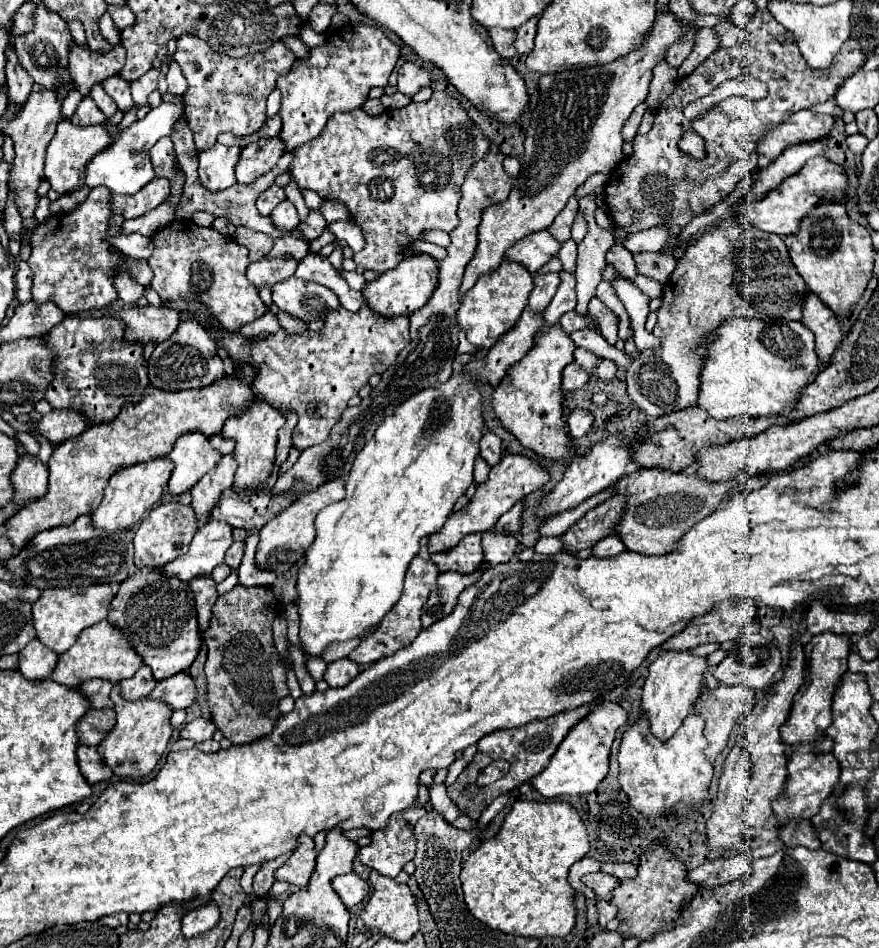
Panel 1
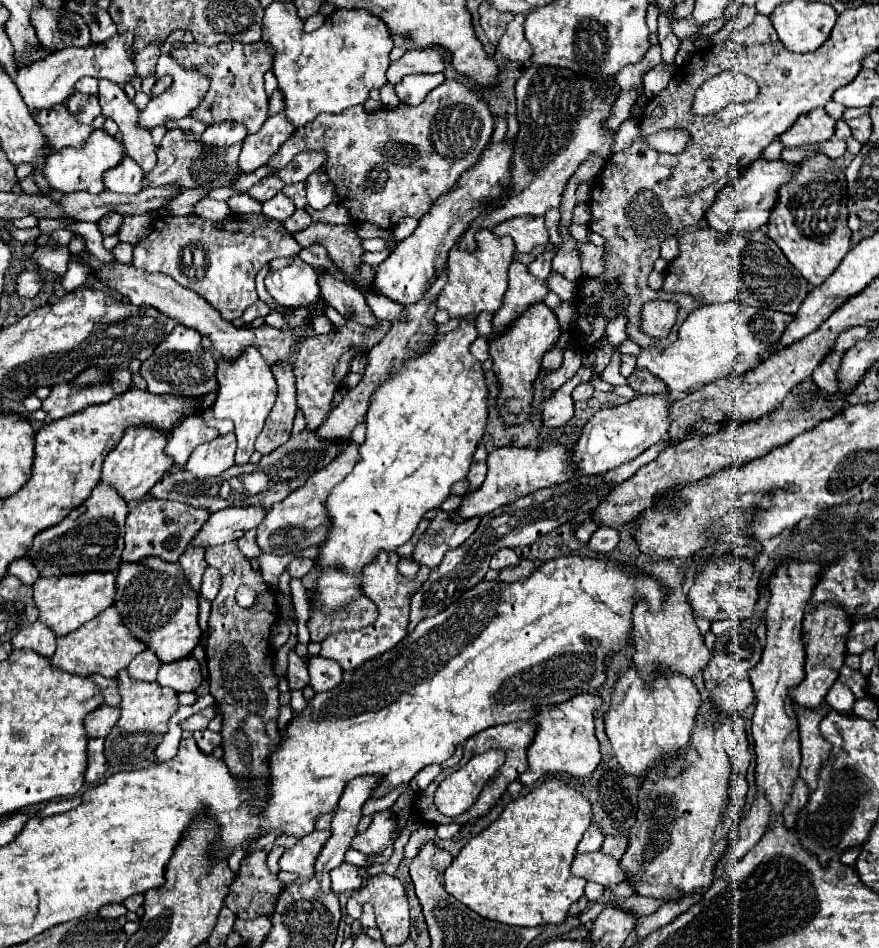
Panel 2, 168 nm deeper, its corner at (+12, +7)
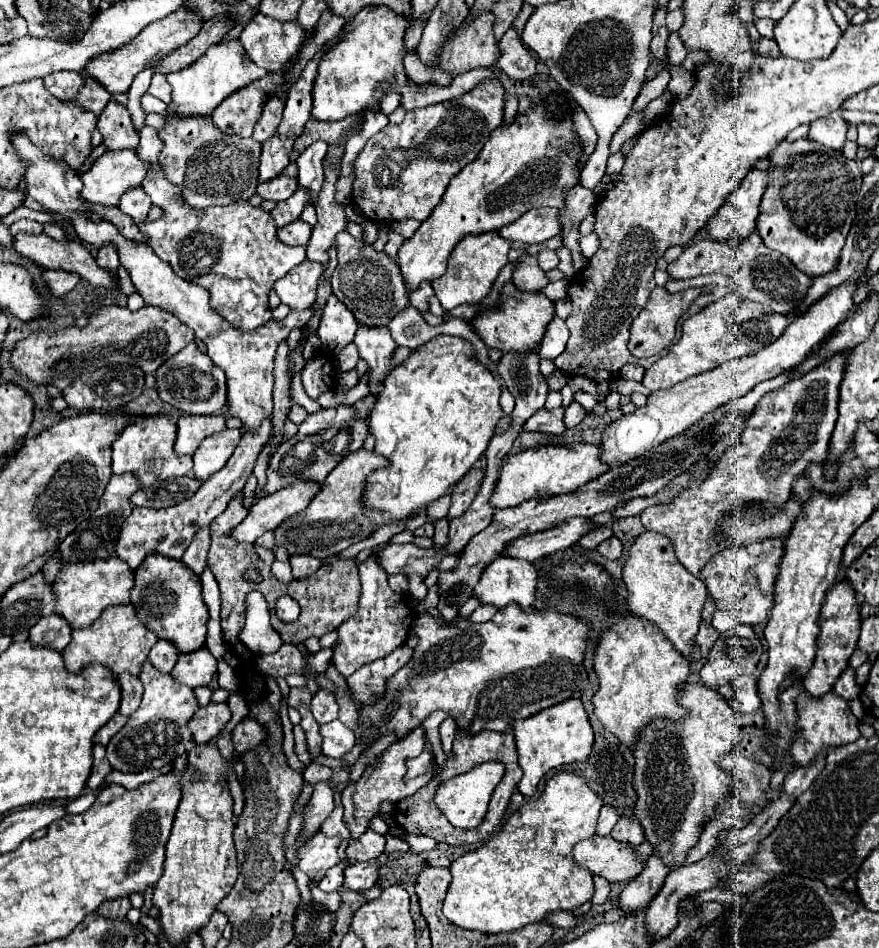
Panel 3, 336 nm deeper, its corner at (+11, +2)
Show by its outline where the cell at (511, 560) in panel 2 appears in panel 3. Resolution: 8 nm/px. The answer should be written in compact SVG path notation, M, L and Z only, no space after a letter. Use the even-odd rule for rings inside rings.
M499 556L485 568L481 582L475 586L475 596L483 604L493 602L495 606L505 606L509 602L517 602L521 604L521 608L529 608L531 602L535 600L535 582L537 582L537 570L533 564L509 556Z

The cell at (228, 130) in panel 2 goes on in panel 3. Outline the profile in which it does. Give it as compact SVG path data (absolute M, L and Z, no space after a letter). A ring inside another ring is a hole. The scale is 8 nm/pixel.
M269 74L269 82L257 80L249 86L233 92L229 98L225 98L211 114L213 124L223 134L235 134L241 138L249 138L253 134L253 126L257 118L261 116L261 106L265 96L271 96L277 86L281 86L285 80L281 74Z

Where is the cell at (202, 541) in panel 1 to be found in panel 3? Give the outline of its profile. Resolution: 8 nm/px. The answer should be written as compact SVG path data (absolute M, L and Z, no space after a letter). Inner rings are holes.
M301 482L301 486L287 486L275 494L257 500L245 520L231 530L237 542L255 542L265 532L277 528L285 518L301 512L309 500L319 492L317 482Z

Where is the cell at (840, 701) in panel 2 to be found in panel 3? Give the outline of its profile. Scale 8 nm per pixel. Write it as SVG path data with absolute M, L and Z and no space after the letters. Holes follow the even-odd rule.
M851 668L843 670L843 674L839 676L839 680L833 686L833 692L837 696L841 696L843 700L847 700L847 702L851 702L851 700L855 700L859 696L861 686L855 682L855 672Z

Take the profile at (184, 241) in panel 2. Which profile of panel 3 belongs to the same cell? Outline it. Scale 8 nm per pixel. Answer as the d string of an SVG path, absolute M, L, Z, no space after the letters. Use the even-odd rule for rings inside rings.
M145 126L141 130L141 146L137 148L139 158L149 162L149 174L143 180L143 190L149 194L153 204L163 208L163 216L157 222L139 226L147 236L145 244L153 248L155 254L159 254L159 258L177 272L177 276L209 290L209 306L237 330L253 330L269 322L269 290L277 278L305 260L305 248L285 246L277 238L277 228L269 212L255 208L245 200L231 202L227 206L209 206L205 216L197 218L187 204L177 200L181 190L165 180L159 166L161 150L163 144L157 130Z

